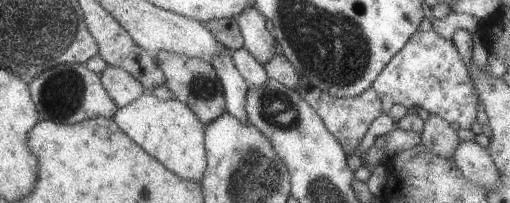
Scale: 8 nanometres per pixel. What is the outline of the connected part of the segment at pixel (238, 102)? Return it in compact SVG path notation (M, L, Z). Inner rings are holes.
M230 49L219 56L215 56L211 62L223 83L223 90L227 99L227 110L235 118L250 124L249 112L247 112L247 92L250 84L245 80L242 72L239 72Z

